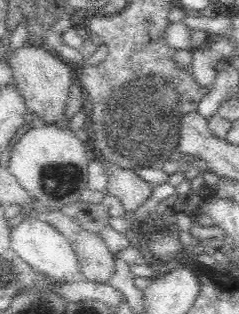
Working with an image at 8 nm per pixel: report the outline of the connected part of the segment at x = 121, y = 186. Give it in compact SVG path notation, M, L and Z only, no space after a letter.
M101 163L109 175L109 187L107 193L117 197L127 213L137 211L149 197L153 191L153 185L143 181L139 175L135 175L135 171L131 167L117 167L111 163Z

